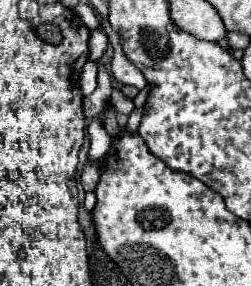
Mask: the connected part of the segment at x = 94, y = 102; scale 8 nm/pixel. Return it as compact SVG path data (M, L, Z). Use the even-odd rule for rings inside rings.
M99 64L99 72L97 72L97 88L93 94L85 96L83 98L83 110L85 110L85 116L87 118L95 118L99 116L103 110L105 110L105 104L111 96L111 74L107 70L105 64Z

